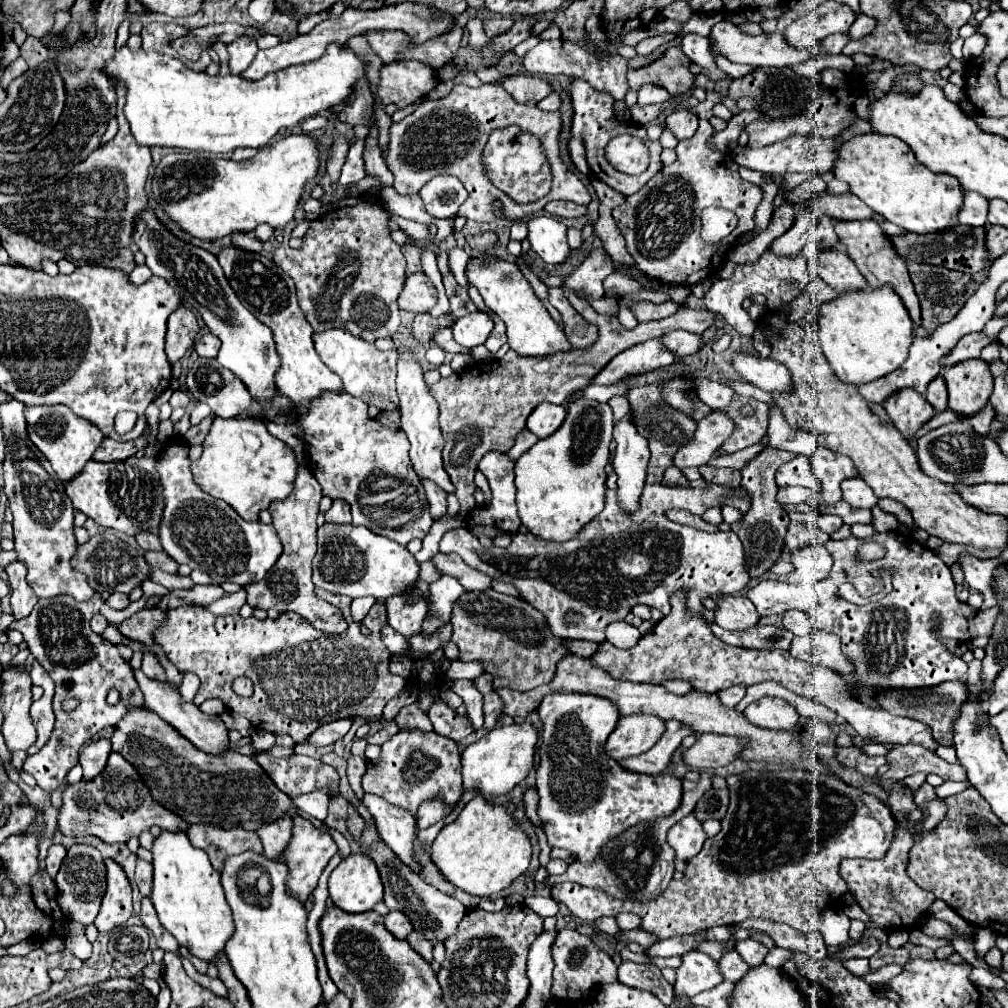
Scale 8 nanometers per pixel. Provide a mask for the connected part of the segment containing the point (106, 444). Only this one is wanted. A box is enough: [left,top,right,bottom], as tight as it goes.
[93,438,145,462]

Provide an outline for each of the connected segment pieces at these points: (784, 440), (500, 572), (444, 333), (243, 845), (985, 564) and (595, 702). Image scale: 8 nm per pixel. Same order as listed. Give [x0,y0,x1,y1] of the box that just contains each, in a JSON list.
[[769,408,817,454],[439,484,749,642],[433,328,469,354],[187,826,263,872],[961,552,999,610],[537,692,681,862]]

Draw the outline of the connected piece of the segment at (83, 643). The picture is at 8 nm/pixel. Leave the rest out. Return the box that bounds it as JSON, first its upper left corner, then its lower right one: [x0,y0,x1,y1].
[5,580,169,792]

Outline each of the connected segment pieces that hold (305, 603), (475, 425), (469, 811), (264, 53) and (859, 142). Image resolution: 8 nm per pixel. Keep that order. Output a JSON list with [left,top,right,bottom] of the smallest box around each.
[[247,468,347,634],[429,286,715,514],[431,796,533,898],[241,2,455,80],[833,132,989,234]]

